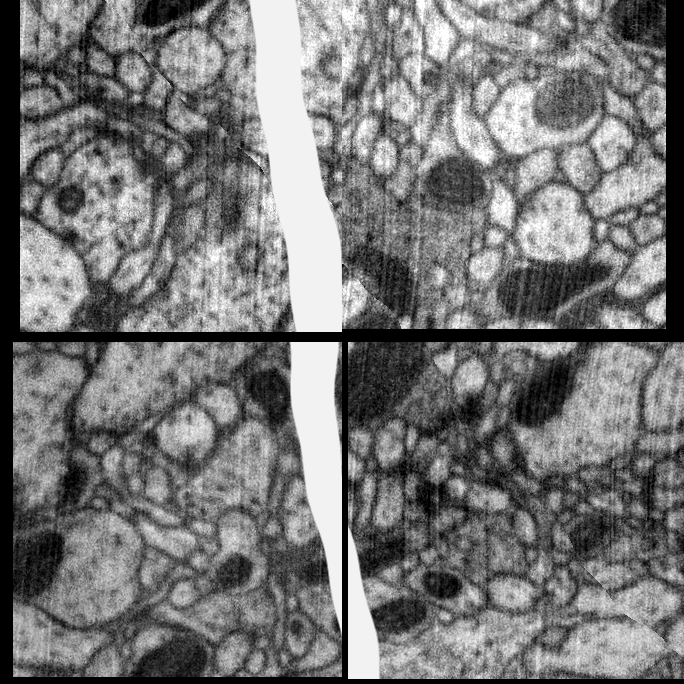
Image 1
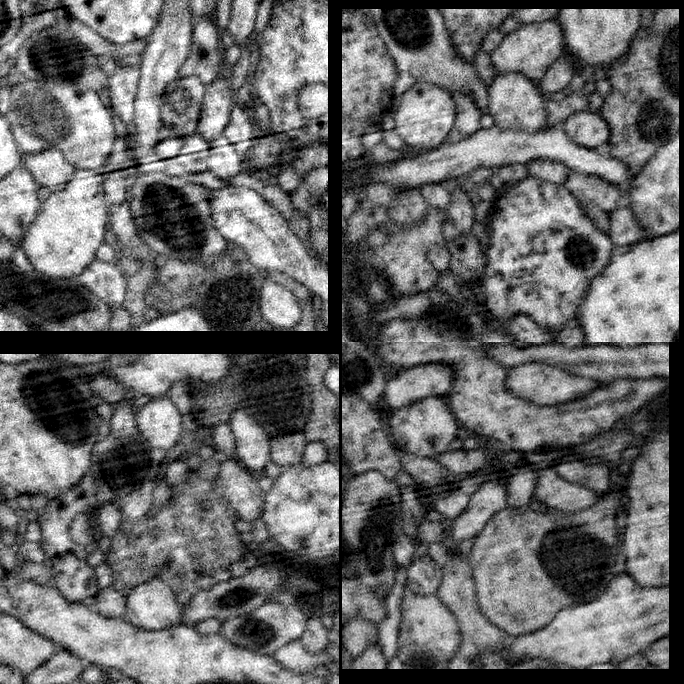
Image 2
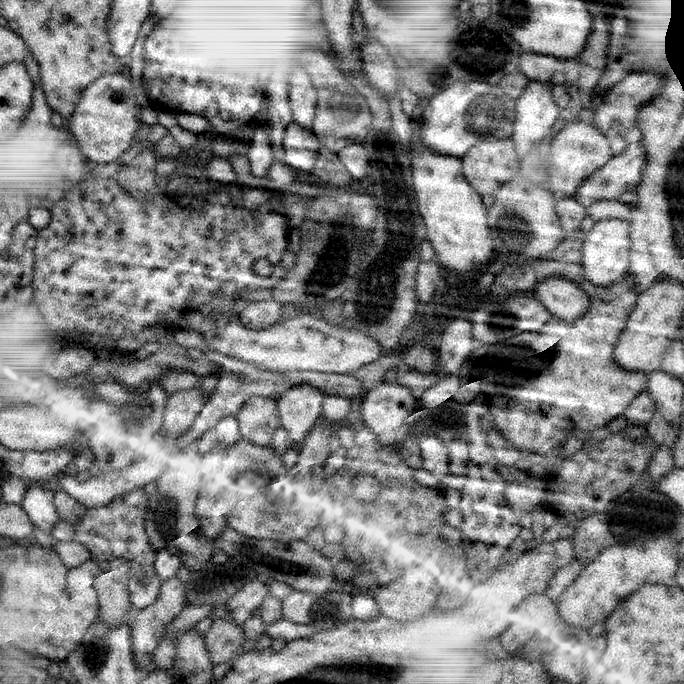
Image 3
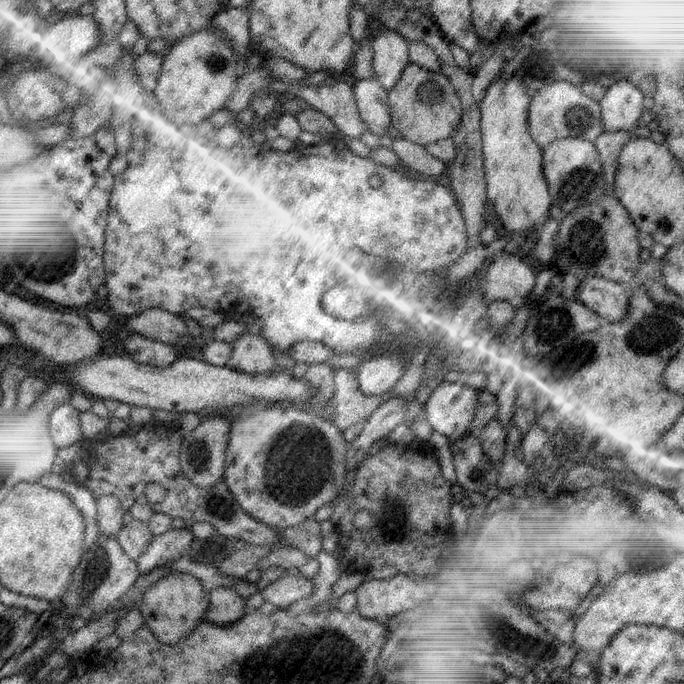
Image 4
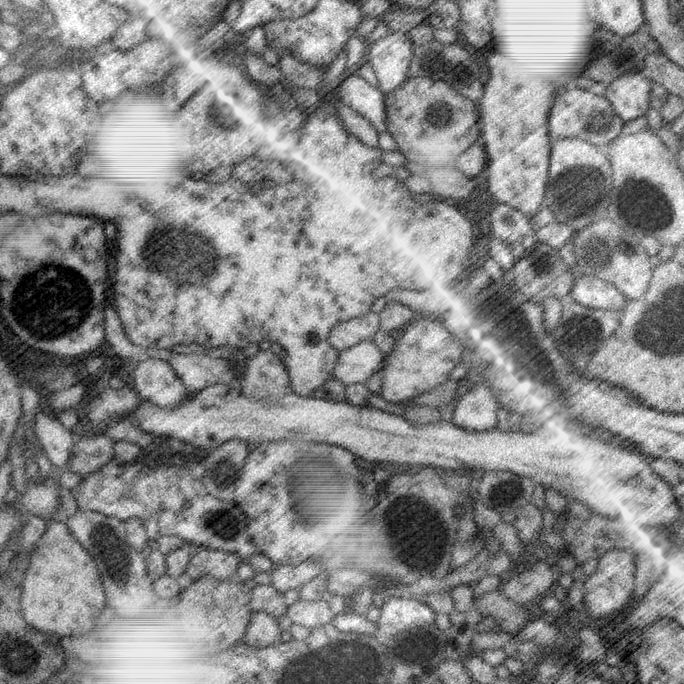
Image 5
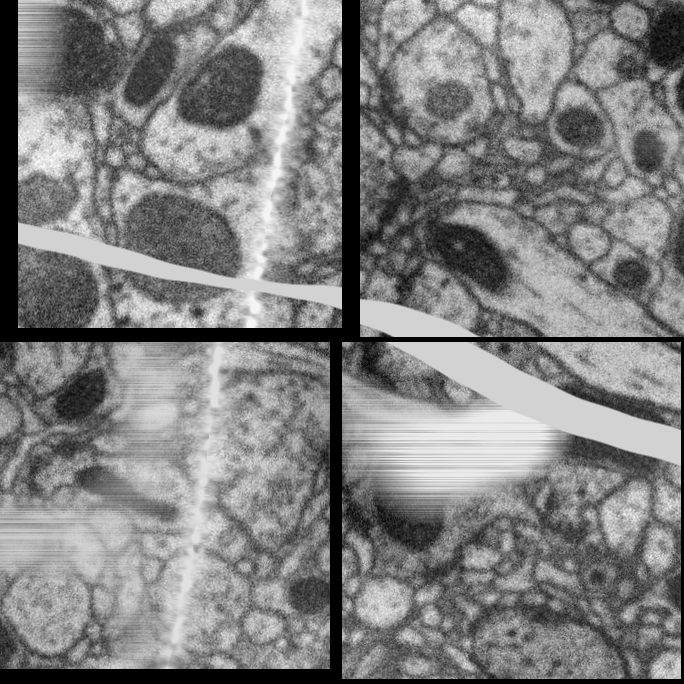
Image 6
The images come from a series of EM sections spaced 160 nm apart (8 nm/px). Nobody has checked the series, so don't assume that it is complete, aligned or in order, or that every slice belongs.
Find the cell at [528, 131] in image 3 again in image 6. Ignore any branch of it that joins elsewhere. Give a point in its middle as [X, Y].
[630, 20]

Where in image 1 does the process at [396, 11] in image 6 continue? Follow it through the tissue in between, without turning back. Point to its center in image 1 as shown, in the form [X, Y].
[403, 105]

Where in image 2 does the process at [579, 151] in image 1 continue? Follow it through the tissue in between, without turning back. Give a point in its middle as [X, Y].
[13, 205]

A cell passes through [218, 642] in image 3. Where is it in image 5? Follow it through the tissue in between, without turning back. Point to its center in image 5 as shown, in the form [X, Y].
[263, 632]

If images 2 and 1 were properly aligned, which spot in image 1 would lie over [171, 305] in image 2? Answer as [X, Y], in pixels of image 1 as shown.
[434, 283]

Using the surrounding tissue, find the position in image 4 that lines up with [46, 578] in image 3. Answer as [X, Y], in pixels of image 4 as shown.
[71, 512]

